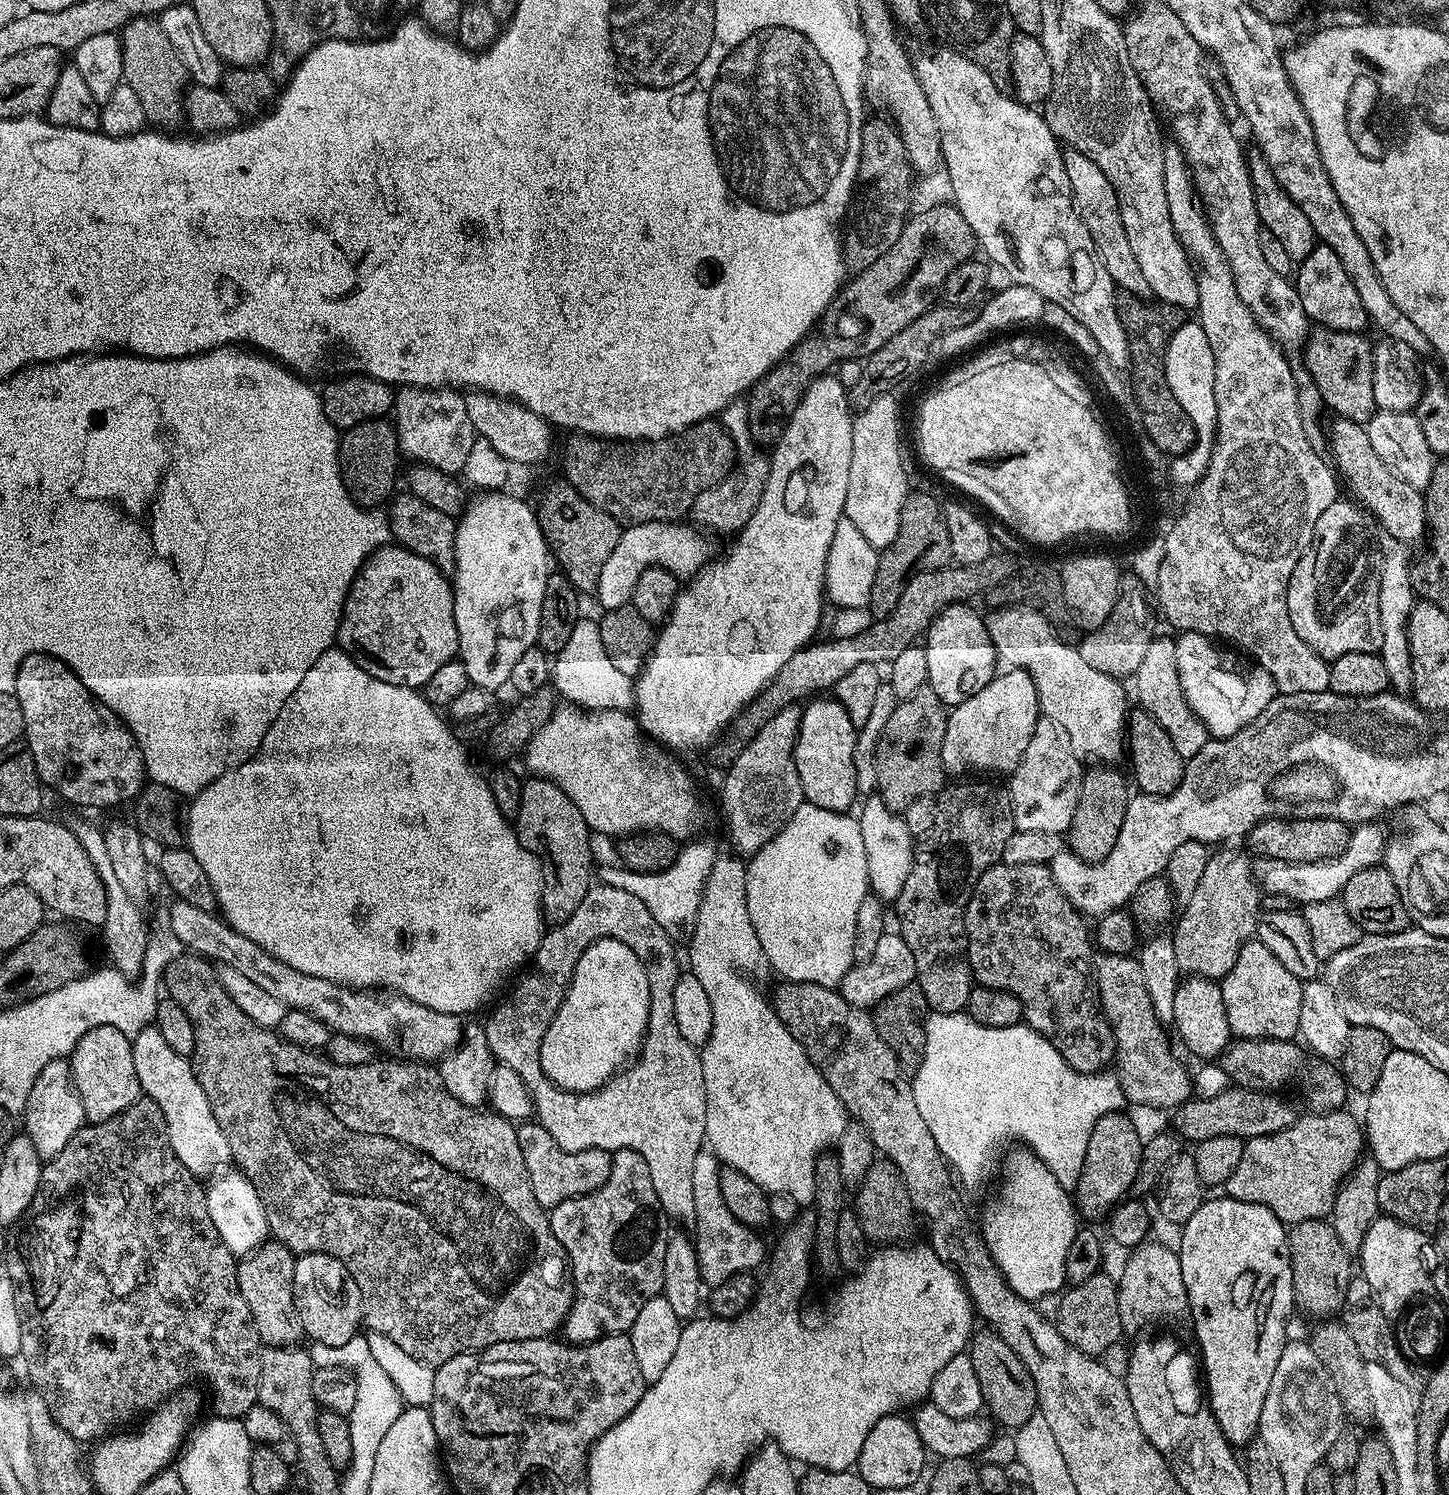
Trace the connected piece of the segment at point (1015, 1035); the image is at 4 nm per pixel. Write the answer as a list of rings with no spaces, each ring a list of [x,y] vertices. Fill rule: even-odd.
[[[932,1012],[929,1017],[929,1020],[923,1021],[924,1057],[918,1070],[911,1077],[910,1083],[914,1094],[914,1103],[918,1106],[918,1114],[922,1114],[922,1118],[932,1122],[930,1123],[930,1134],[934,1134],[934,1142],[938,1146],[938,1150],[948,1161],[951,1171],[958,1177],[959,1183],[961,1185],[964,1183],[968,1188],[976,1188],[979,1184],[986,1183],[992,1176],[992,1167],[996,1164],[996,1155],[1000,1152],[1000,1144],[1006,1143],[1007,1140],[1021,1140],[1024,1143],[1021,1145],[1027,1146],[1035,1152],[1038,1159],[1058,1178],[1058,1182],[1062,1182],[1064,1188],[1075,1189],[1078,1178],[1082,1174],[1082,1162],[1086,1158],[1086,1146],[1090,1142],[1090,1134],[1094,1130],[1098,1118],[1111,1112],[1121,1111],[1125,1107],[1124,1091],[1115,1071],[1079,1072],[1074,1070],[1065,1062],[1059,1050],[1042,1033],[1035,1032],[1023,1022],[1005,1028],[991,1028],[990,1026],[982,1026],[974,1017],[964,1012]]]

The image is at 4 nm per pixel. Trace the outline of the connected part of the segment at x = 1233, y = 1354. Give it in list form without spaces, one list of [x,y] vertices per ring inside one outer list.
[[[1221,1195],[1221,1200],[1205,1199],[1203,1204],[1194,1210],[1194,1214],[1182,1225],[1184,1232],[1180,1236],[1178,1255],[1182,1266],[1182,1282],[1186,1282],[1188,1295],[1188,1312],[1192,1316],[1192,1328],[1196,1331],[1196,1344],[1200,1347],[1198,1360],[1202,1365],[1202,1376],[1208,1379],[1207,1407],[1211,1408],[1214,1418],[1222,1434],[1233,1446],[1247,1446],[1257,1439],[1262,1418],[1262,1402],[1266,1402],[1266,1390],[1270,1390],[1270,1378],[1274,1378],[1274,1366],[1278,1366],[1278,1358],[1282,1358],[1282,1350],[1286,1343],[1284,1335],[1288,1332],[1288,1315],[1294,1312],[1294,1297],[1292,1295],[1292,1262],[1288,1257],[1288,1233],[1286,1226],[1272,1213],[1270,1209],[1254,1202],[1234,1200],[1231,1196]]]

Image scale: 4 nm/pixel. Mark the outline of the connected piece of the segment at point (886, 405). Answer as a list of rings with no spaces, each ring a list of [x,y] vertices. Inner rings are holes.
[[[885,394],[874,398],[870,406],[855,413],[852,421],[854,450],[850,458],[850,482],[846,490],[844,516],[850,522],[854,522],[854,526],[862,530],[862,538],[866,538],[866,542],[870,542],[870,546],[878,550],[888,548],[894,542],[894,538],[898,538],[902,506],[910,494],[908,476],[904,473],[904,456],[900,453],[900,404],[894,397],[895,395]]]

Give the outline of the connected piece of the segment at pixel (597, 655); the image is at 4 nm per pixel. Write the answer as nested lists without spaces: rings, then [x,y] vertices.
[[[577,619],[574,630],[570,630],[570,638],[566,646],[554,656],[554,671],[550,677],[557,693],[576,706],[588,710],[598,708],[627,709],[634,700],[633,677],[622,674],[614,662],[610,662],[606,654],[606,646],[602,646],[600,625],[595,619]]]

